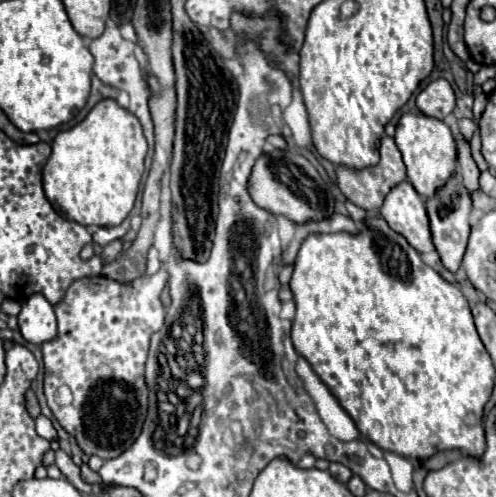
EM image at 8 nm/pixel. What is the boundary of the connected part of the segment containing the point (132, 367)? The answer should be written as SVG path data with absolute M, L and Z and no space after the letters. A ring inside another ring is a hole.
M163 268L153 276L139 276L125 284L107 280L105 276L81 278L75 280L67 288L65 298L53 306L57 316L57 336L41 344L45 364L45 398L53 416L67 430L67 434L75 438L87 456L95 454L103 460L117 458L135 442L143 430L149 406L145 362L151 336L165 324L165 308L161 306L159 294L167 284L167 278L169 276ZM61 386L69 386L71 390L73 400L69 406L61 406L55 400L55 394Z

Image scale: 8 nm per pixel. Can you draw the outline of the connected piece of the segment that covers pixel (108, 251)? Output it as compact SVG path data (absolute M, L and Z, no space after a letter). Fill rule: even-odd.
M111 242L109 246L103 248L103 254L101 254L101 262L107 264L107 262L113 262L121 252L121 242Z

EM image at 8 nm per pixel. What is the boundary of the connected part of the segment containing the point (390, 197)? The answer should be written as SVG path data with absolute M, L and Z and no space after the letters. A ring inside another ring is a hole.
M403 180L389 190L385 196L379 214L387 220L387 224L419 252L433 252L431 230L427 228L427 210L423 208L423 198L415 192L415 188Z

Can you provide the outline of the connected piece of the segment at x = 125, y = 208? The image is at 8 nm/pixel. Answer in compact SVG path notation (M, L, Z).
M101 100L93 106L83 122L55 136L51 144L51 156L43 168L45 196L55 212L67 220L75 220L83 226L117 226L129 216L135 204L139 180L145 170L145 154L147 140L143 136L139 120L121 108L115 100Z

